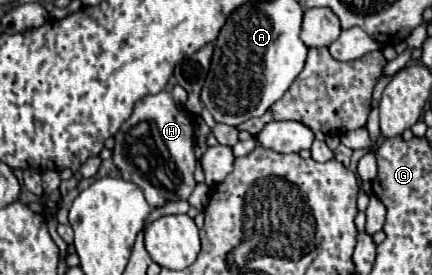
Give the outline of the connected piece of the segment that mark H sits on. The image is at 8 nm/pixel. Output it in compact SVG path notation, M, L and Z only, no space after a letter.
M169 92L147 96L135 104L131 118L115 134L113 162L121 170L123 180L137 184L149 206L187 200L195 188L195 128L185 110L179 110Z

